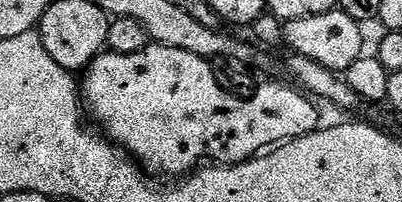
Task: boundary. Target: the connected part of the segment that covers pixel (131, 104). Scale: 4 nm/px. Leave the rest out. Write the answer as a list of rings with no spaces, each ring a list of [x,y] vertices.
[[[149,42],[145,48],[138,50],[138,54],[118,54],[105,50],[83,73],[82,100],[87,115],[97,120],[95,123],[102,129],[103,135],[131,153],[141,169],[153,177],[183,177],[201,163],[199,160],[203,156],[209,156],[212,162],[242,164],[273,146],[308,136],[321,127],[320,112],[315,108],[317,105],[295,87],[264,84],[249,100],[243,100],[220,85],[212,68],[215,67],[198,54],[155,42]]]

